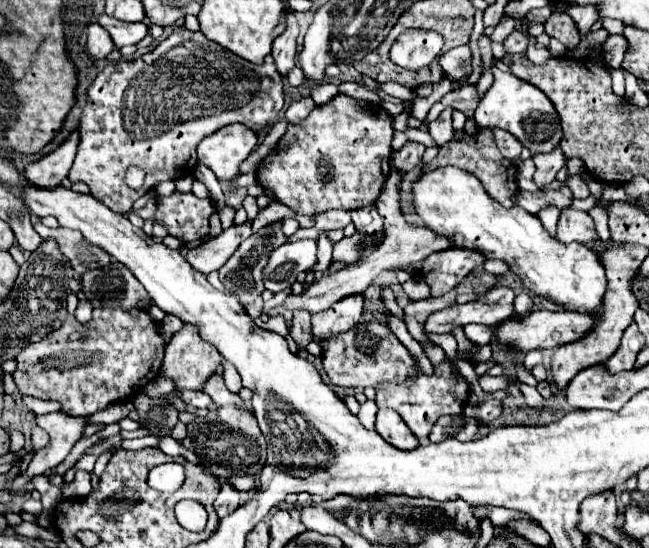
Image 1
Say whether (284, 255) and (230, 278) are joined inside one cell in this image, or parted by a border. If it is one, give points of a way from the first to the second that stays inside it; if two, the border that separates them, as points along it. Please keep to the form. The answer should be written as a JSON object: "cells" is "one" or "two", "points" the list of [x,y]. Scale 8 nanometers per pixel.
{"cells":"two","points":[[266,292],[263,282],[264,267],[268,264],[271,252],[288,242]]}

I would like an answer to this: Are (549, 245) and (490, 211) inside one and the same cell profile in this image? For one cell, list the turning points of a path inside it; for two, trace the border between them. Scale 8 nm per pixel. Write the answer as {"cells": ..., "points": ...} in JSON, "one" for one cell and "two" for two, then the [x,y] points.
{"cells":"one","points":[[518,234]]}

